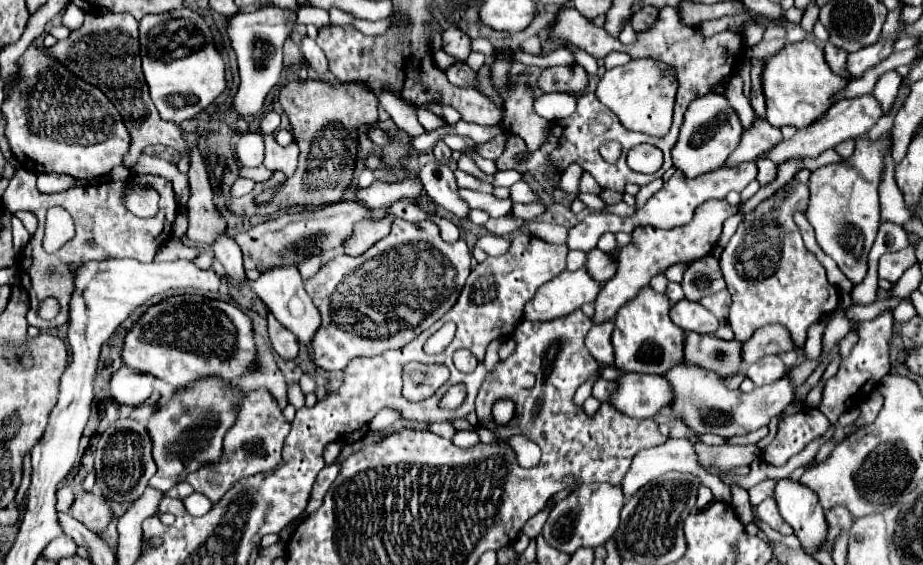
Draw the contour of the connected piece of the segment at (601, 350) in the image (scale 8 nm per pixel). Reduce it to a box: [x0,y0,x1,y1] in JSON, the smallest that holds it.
[586,321,614,365]

